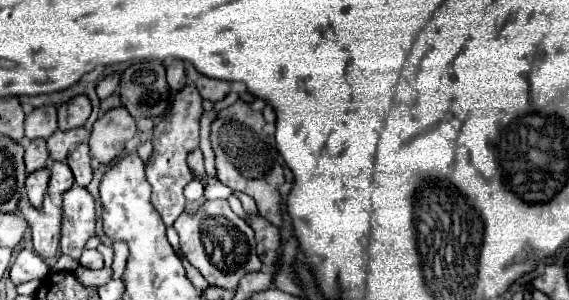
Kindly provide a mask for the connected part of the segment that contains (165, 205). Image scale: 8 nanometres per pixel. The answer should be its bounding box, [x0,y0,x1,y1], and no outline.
[146,84,232,226]

